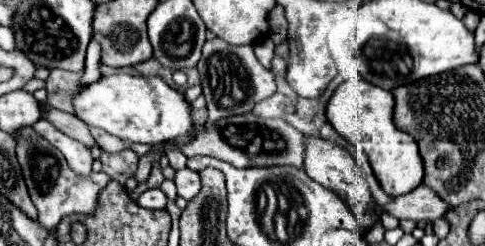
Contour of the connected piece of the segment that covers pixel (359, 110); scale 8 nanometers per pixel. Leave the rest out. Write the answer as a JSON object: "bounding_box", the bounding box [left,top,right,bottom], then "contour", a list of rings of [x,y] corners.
{"bounding_box":[329,76,425,198],"contour":[[[359,76],[343,82],[333,100],[329,100],[329,120],[333,120],[333,128],[337,128],[337,132],[341,132],[353,146],[367,152],[381,188],[391,198],[413,192],[423,184],[425,178],[425,166],[417,148],[417,140],[395,126],[393,108],[395,98],[391,92],[385,92],[373,84],[365,84],[365,80]]]}

